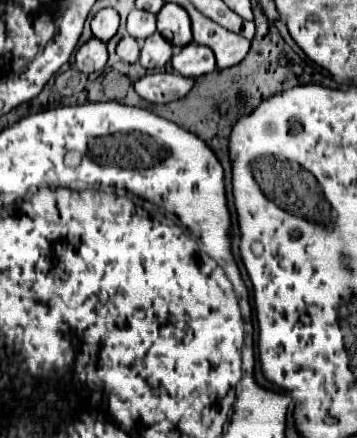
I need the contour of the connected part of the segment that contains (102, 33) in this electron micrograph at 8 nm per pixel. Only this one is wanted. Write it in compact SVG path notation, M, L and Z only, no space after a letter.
M113 7L101 9L91 21L91 31L101 41L109 41L117 33L117 29L119 29L119 13Z

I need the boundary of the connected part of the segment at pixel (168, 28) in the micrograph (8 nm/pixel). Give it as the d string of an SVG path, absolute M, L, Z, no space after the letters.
M165 3L157 13L157 31L177 47L185 47L193 41L189 15L181 5L175 3Z

